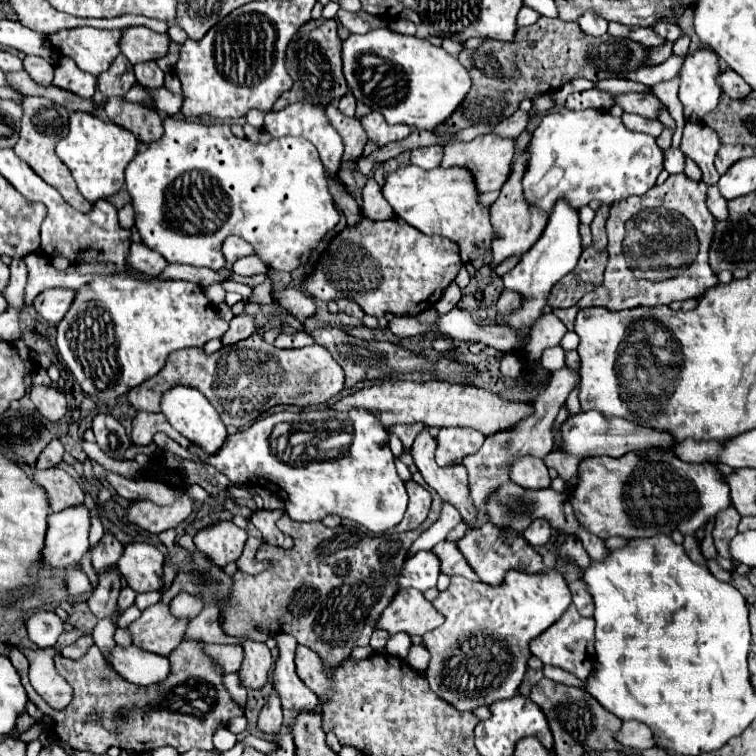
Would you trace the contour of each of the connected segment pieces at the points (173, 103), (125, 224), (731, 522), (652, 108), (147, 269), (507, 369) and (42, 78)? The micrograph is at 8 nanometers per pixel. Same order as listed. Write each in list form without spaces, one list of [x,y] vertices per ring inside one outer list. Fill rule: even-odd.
[[[165,86],[157,88],[157,90],[149,90],[149,96],[153,100],[153,108],[157,108],[157,112],[163,112],[167,116],[175,116],[181,112],[181,104],[183,104],[183,94],[173,94],[169,92]]]
[[[131,204],[123,206],[123,208],[117,212],[117,218],[119,218],[119,224],[121,224],[121,228],[125,228],[125,230],[131,230],[131,228],[133,228],[133,226],[131,226],[131,218],[133,218],[133,206],[131,206]]]
[[[729,506],[723,512],[719,512],[715,516],[715,528],[713,528],[713,538],[715,538],[715,548],[723,558],[731,558],[729,556],[729,542],[731,538],[737,534],[737,524],[739,524],[741,516],[739,512]]]
[[[619,94],[617,104],[623,106],[625,112],[645,116],[649,120],[657,120],[661,112],[661,102],[653,94]]]
[[[133,242],[129,246],[127,264],[129,264],[131,270],[143,272],[147,276],[159,276],[165,270],[165,266],[167,266],[167,262],[165,262],[165,258],[161,254],[153,252],[145,244],[137,244],[137,242]]]
[[[505,354],[501,358],[501,372],[509,378],[519,378],[523,372],[523,360],[517,354]]]
[[[25,56],[23,70],[41,86],[53,84],[53,66],[39,56]]]

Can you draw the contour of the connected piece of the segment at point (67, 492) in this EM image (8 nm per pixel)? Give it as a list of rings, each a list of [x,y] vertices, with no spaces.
[[[59,466],[49,468],[49,470],[37,470],[35,482],[47,492],[49,506],[53,512],[61,512],[65,508],[83,504],[85,494],[83,494],[81,486],[77,484],[75,478],[71,478]]]

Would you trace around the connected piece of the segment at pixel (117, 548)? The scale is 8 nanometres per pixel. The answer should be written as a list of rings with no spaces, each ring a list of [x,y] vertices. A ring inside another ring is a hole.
[[[105,534],[103,540],[89,550],[91,552],[91,562],[93,562],[93,568],[99,572],[99,574],[105,574],[107,570],[111,568],[117,568],[117,562],[121,558],[121,552],[123,552],[123,546],[121,542],[111,536],[111,534]]]

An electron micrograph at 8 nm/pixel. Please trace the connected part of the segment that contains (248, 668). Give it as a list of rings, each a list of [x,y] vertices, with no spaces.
[[[243,640],[243,648],[245,648],[245,660],[239,670],[241,684],[245,688],[259,690],[267,682],[267,674],[273,664],[271,652],[265,644],[257,644],[253,640]]]

